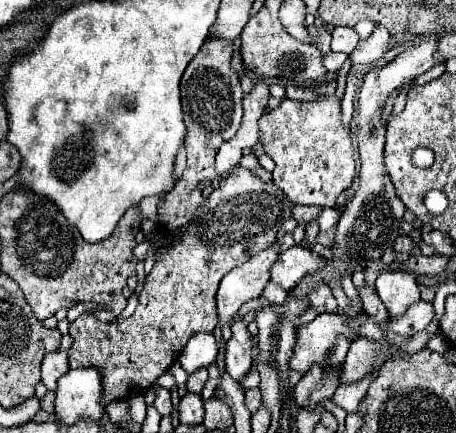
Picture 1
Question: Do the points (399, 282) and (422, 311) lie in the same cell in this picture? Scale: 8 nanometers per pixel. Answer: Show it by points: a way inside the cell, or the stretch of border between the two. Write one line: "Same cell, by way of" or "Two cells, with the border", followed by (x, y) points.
Two cells, with the border (390, 319), (400, 319), (400, 317), (404, 316), (404, 313), (406, 313), (406, 311), (413, 304), (419, 302), (420, 299)

